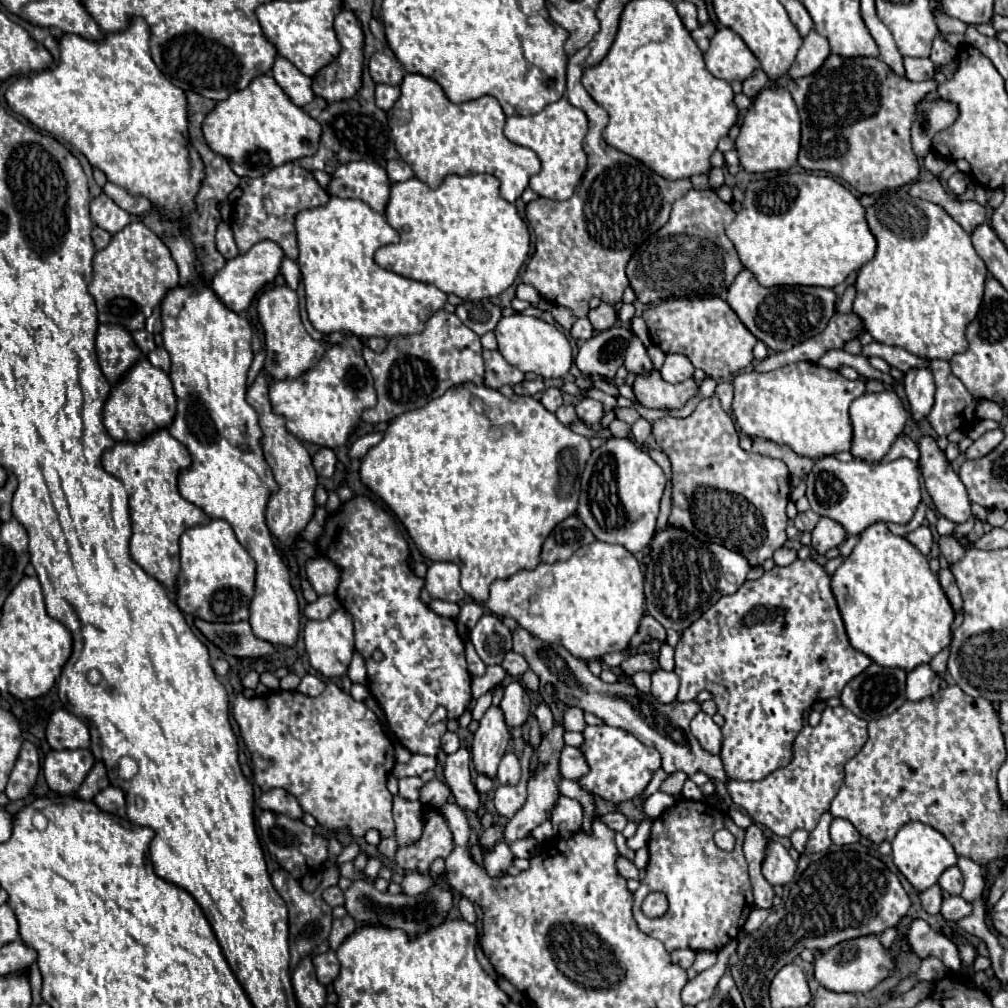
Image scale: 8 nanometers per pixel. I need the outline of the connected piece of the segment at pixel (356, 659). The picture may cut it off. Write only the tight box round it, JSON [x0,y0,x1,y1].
[347,652,367,684]

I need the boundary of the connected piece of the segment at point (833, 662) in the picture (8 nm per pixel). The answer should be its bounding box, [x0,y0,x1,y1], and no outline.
[675,558,871,780]

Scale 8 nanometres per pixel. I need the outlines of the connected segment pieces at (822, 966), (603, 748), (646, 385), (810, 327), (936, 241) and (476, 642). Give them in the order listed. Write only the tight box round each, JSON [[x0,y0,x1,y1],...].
[[815,936,893,992],[577,724,661,804],[633,370,699,410],[727,270,835,352],[853,188,987,360],[471,614,511,664]]

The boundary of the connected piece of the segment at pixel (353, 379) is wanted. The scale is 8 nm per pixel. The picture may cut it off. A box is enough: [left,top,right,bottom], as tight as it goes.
[269,334,377,448]

